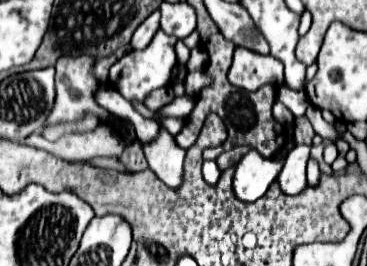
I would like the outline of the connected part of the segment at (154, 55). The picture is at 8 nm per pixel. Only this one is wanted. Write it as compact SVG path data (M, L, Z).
M158 31L152 39L152 43L142 49L142 51L130 51L126 53L122 59L118 59L112 69L110 69L110 83L120 91L122 97L126 97L128 101L136 99L136 101L144 101L144 97L160 87L166 87L170 83L170 73L174 69L176 61L176 53L174 53L174 45L176 45L176 37L174 35L166 35L164 31Z

